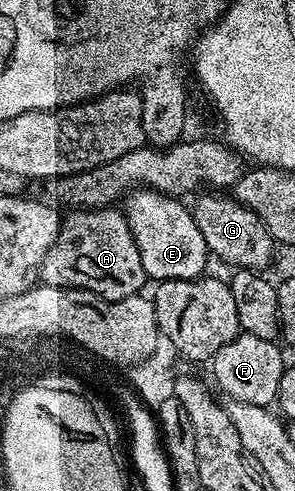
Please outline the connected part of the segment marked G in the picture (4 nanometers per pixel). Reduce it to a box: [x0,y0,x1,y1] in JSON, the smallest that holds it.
[193,191,277,271]

